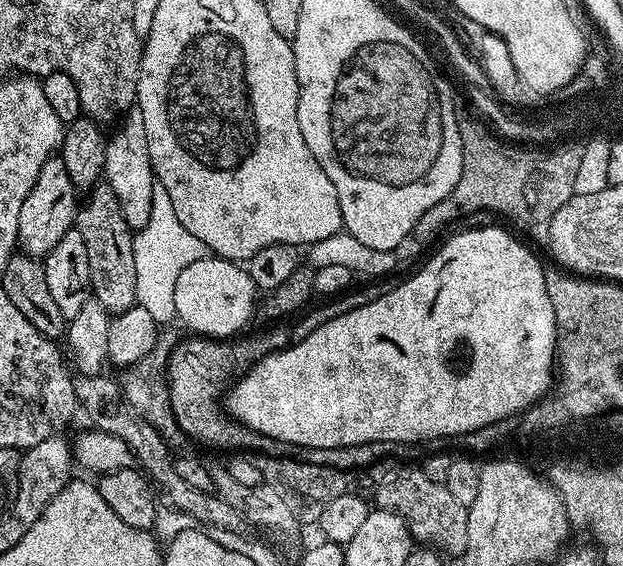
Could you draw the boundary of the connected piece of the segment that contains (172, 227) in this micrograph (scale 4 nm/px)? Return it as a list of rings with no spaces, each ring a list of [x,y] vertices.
[[[156,184],[152,191],[149,221],[133,237],[133,263],[137,266],[135,304],[145,307],[145,311],[153,315],[156,325],[170,326],[176,316],[167,313],[167,297],[173,297],[173,291],[177,287],[177,275],[181,275],[181,271],[189,267],[189,263],[197,263],[197,259],[208,256],[208,253],[205,243],[201,243],[197,235],[181,227],[181,219],[177,219],[177,211],[173,211],[169,191],[165,191],[163,185]]]

